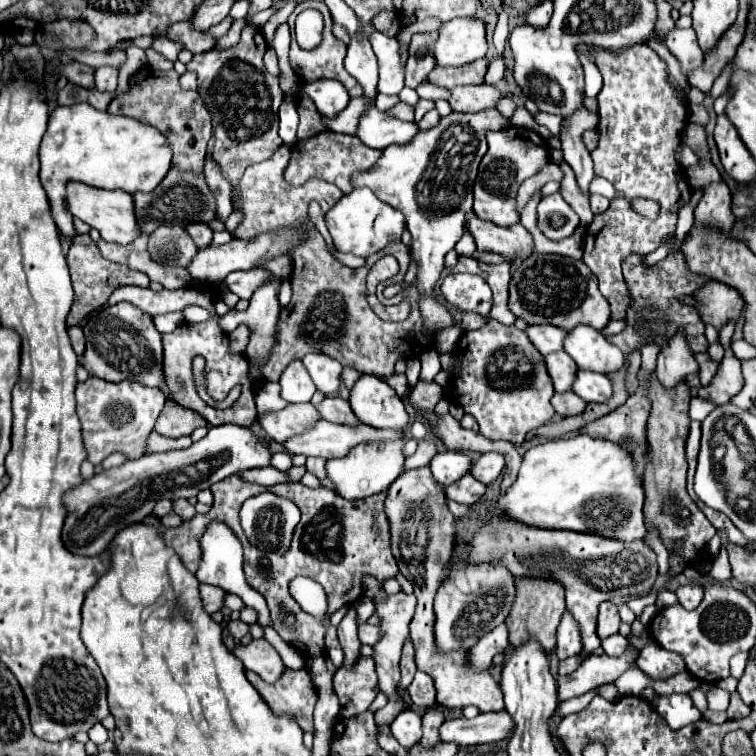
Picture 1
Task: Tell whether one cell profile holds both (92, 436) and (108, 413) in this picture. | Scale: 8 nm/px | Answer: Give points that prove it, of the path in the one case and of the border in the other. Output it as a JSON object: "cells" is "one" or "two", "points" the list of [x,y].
{"cells":"one","points":[[106,435]]}

